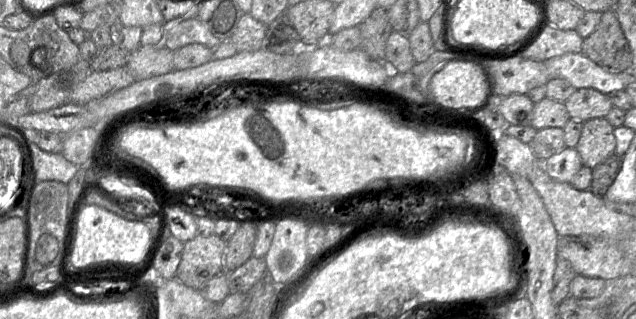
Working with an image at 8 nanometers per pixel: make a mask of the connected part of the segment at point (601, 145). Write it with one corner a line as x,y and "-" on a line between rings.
594,118
583,123
575,149
583,166
593,169
615,154
615,147
614,127
605,118

